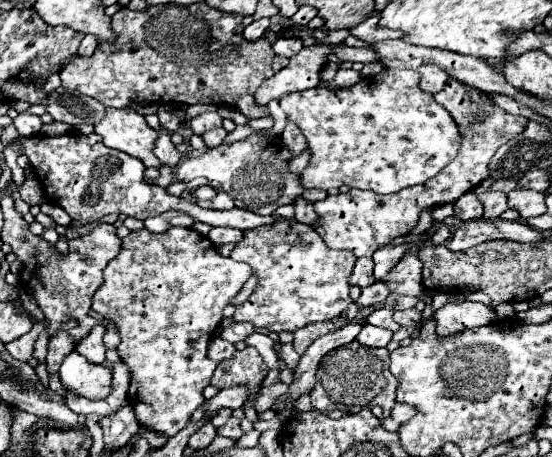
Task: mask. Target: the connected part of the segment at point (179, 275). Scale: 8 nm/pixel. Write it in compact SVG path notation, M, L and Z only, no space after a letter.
M173 228L155 238L135 238L135 232L131 232L123 238L121 252L103 270L103 284L93 294L93 310L119 326L121 342L117 352L131 374L127 396L141 426L175 436L203 404L203 390L209 386L219 364L217 360L207 358L209 340L223 320L223 308L231 304L251 274L253 272L245 262L223 258L213 242L205 242L205 236L193 228Z

